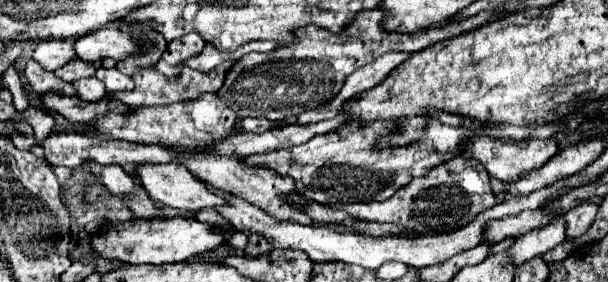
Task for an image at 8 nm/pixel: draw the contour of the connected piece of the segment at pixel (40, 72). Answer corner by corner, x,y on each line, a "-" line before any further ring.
30,61
26,65
24,75
26,75
32,91
38,93
38,95
48,93
48,91
54,91
54,93
60,93
60,95
72,95
74,93
74,87
70,83
58,79
52,71
46,71
36,61

